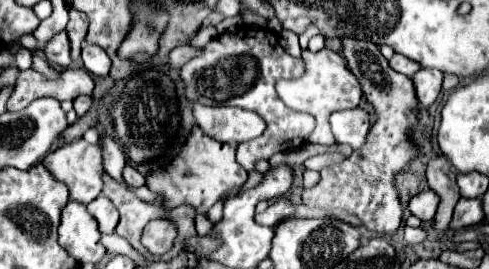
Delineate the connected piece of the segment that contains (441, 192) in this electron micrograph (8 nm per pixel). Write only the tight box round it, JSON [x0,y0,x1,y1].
[426,154,460,230]

